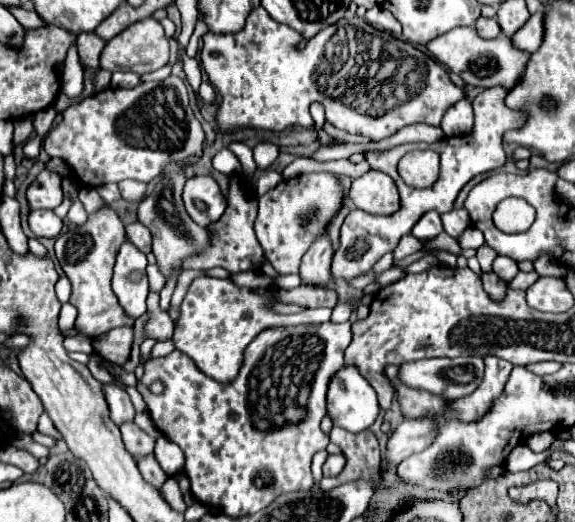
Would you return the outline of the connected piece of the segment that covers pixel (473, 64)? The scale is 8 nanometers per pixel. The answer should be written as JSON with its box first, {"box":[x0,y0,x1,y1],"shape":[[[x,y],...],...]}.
{"box":[428,28,530,92],"shape":[[[454,28],[436,40],[428,44],[428,50],[436,56],[438,62],[448,66],[450,72],[458,74],[466,84],[478,86],[478,88],[492,88],[502,84],[506,92],[522,80],[522,72],[526,72],[526,60],[530,60],[530,52],[522,52],[520,48],[514,48],[512,40],[508,36],[498,36],[494,40],[482,40],[474,28]]]}

